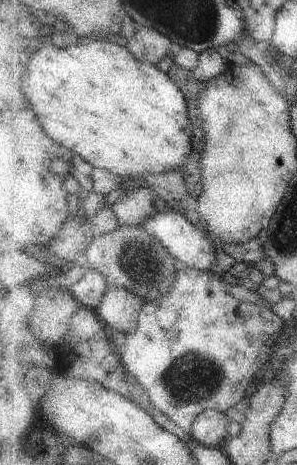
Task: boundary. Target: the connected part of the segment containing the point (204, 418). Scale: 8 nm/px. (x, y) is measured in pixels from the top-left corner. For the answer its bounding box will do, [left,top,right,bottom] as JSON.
[189,410,233,449]

